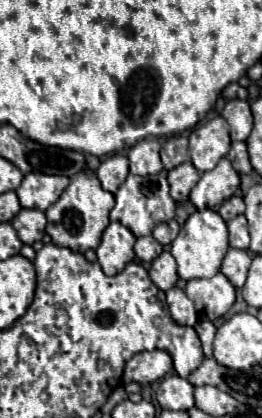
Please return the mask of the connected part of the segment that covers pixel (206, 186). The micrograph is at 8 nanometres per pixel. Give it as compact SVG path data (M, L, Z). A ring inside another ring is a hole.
M222 158L218 162L218 166L210 172L204 172L200 182L190 190L190 202L198 210L216 208L236 192L238 184L240 184L240 180L238 180L238 174L232 168L230 160Z

